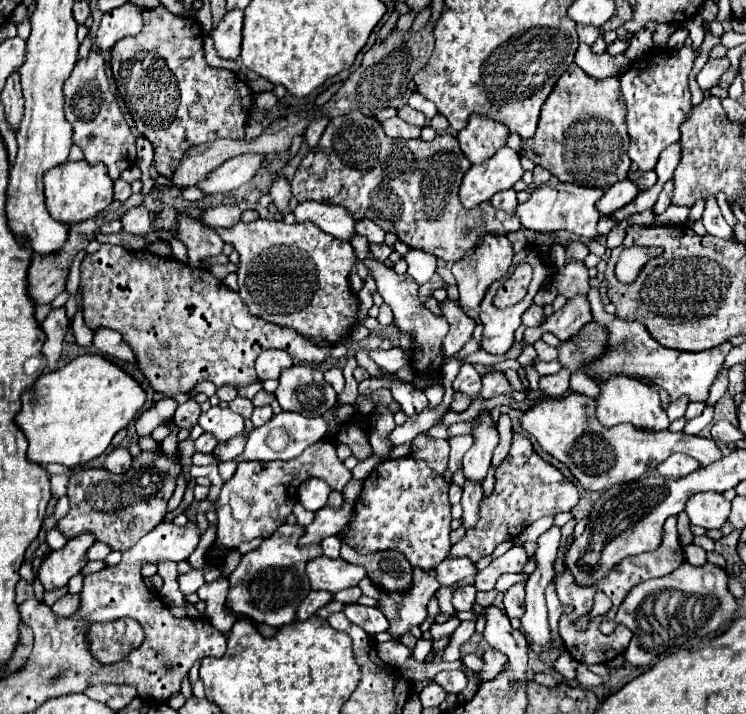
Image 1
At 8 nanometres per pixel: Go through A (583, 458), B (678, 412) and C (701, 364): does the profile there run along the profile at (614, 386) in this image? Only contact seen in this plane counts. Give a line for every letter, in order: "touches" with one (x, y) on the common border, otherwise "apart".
A: touches (623, 423)
B: touches (667, 416)
C: touches (615, 377)

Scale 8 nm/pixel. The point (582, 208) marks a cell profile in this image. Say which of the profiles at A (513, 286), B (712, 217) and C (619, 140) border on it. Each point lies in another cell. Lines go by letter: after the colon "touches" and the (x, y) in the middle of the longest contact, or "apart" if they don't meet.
A: apart
B: apart
C: touches (582, 185)

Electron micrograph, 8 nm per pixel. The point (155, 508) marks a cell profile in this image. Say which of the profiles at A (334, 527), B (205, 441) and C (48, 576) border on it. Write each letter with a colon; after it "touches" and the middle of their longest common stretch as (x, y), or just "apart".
A: apart
B: apart
C: touches (84, 532)

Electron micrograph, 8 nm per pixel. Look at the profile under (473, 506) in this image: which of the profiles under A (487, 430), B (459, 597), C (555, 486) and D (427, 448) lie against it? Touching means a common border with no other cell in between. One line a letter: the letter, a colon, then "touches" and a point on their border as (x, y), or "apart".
A: touches (473, 482)
B: apart
C: touches (479, 514)
D: apart

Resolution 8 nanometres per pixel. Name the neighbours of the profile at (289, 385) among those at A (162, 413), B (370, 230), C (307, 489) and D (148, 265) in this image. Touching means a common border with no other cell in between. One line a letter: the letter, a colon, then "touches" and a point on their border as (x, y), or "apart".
A: apart
B: apart
C: apart
D: touches (308, 363)

